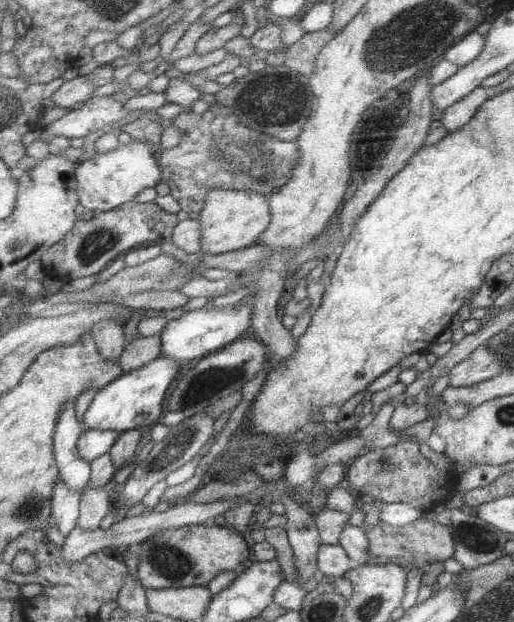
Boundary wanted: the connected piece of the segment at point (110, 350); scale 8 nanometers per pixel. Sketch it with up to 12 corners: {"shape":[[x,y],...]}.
{"shape":[[113,319],[99,320],[89,335],[98,355],[118,362],[127,341]]}

